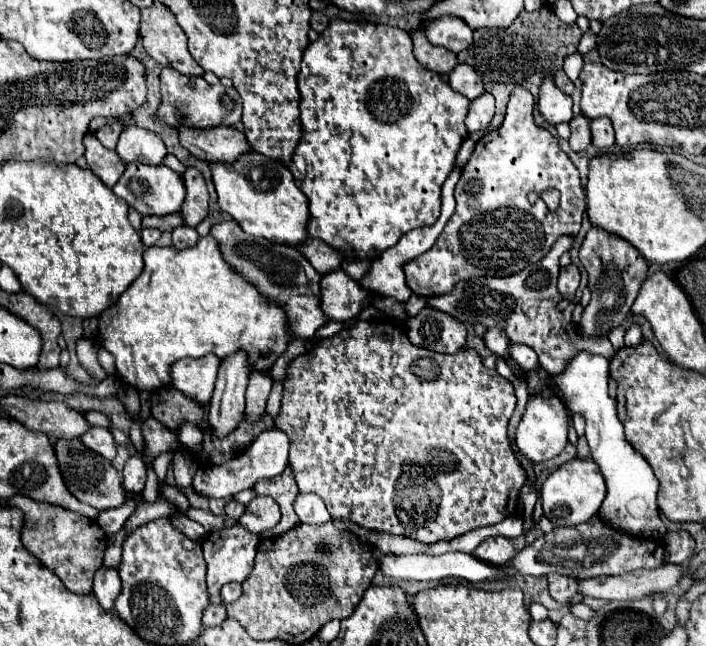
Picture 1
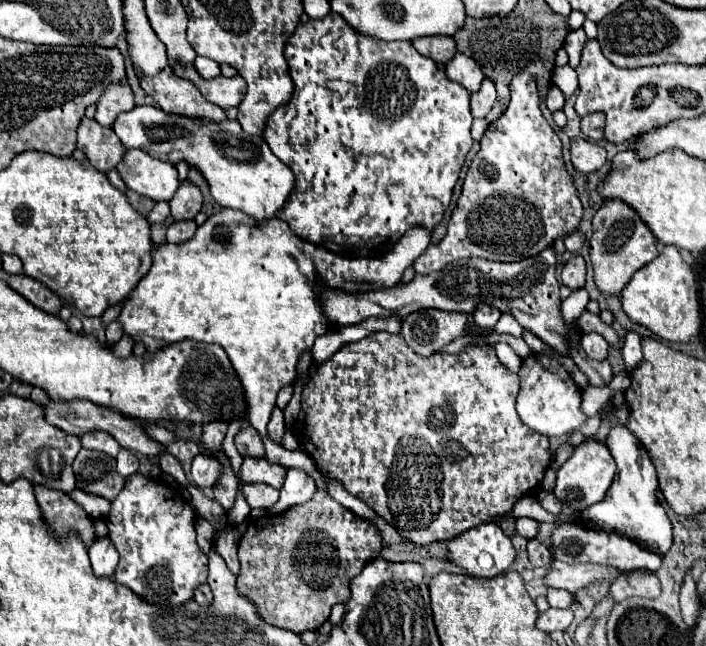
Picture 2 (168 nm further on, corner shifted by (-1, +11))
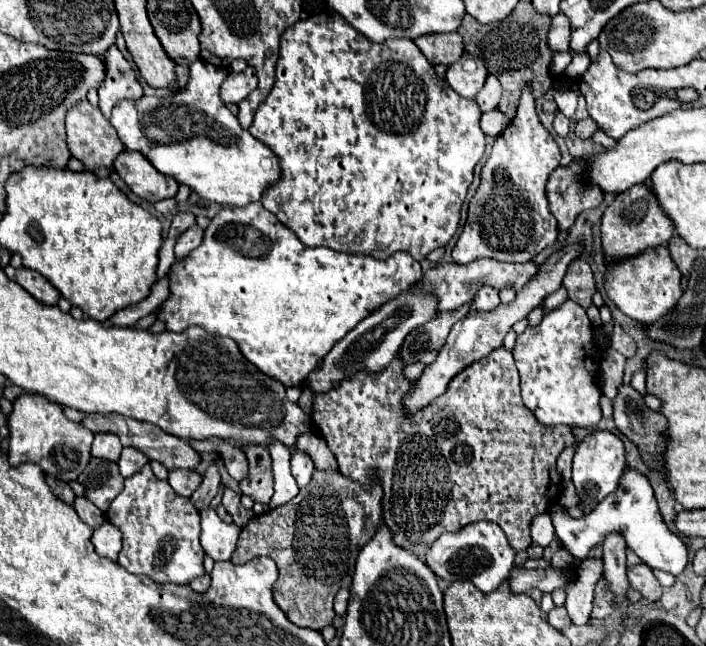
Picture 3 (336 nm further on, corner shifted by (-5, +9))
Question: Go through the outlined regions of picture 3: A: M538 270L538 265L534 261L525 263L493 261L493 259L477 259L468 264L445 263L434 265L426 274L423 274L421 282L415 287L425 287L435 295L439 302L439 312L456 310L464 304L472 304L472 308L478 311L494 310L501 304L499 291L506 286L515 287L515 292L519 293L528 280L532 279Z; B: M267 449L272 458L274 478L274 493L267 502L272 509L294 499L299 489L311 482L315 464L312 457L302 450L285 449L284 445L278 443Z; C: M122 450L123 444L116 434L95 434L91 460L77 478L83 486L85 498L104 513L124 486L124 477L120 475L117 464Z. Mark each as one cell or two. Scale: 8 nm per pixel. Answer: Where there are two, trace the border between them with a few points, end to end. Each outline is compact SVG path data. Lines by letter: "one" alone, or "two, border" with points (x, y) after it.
A: two, border (498, 291), (493, 286), (484, 284), (475, 292), (472, 303)
B: two, border (292, 450), (289, 458), (290, 471), (299, 488)
C: two, border (91, 457), (100, 457), (116, 463)

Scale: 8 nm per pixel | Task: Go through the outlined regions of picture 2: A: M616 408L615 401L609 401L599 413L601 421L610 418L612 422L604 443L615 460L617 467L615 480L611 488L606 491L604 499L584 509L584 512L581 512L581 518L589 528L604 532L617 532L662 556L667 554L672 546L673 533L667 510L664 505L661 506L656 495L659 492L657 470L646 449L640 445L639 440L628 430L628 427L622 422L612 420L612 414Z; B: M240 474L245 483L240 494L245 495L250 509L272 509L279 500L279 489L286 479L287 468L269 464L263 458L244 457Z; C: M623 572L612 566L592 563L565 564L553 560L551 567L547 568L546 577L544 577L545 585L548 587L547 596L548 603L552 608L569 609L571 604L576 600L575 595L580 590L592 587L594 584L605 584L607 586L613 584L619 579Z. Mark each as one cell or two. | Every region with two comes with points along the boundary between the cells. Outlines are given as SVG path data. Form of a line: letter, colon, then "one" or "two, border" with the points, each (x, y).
A: one
B: two, border (245, 483), (268, 483), (278, 489)
C: two, border (548, 587), (567, 589), (574, 595)

